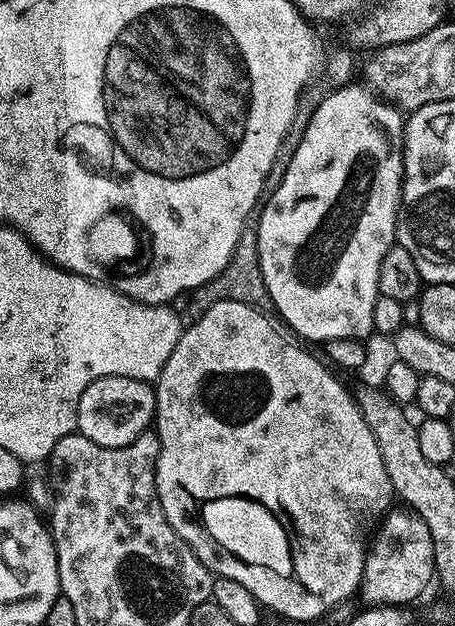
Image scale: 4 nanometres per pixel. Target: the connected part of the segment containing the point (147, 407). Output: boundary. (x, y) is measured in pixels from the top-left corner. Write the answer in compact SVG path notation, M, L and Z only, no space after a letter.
M105 376L101 380L93 380L85 392L81 392L81 400L77 404L77 430L84 434L93 444L101 444L105 448L121 448L128 446L137 436L148 433L155 420L155 392L148 383L133 380L125 376Z

